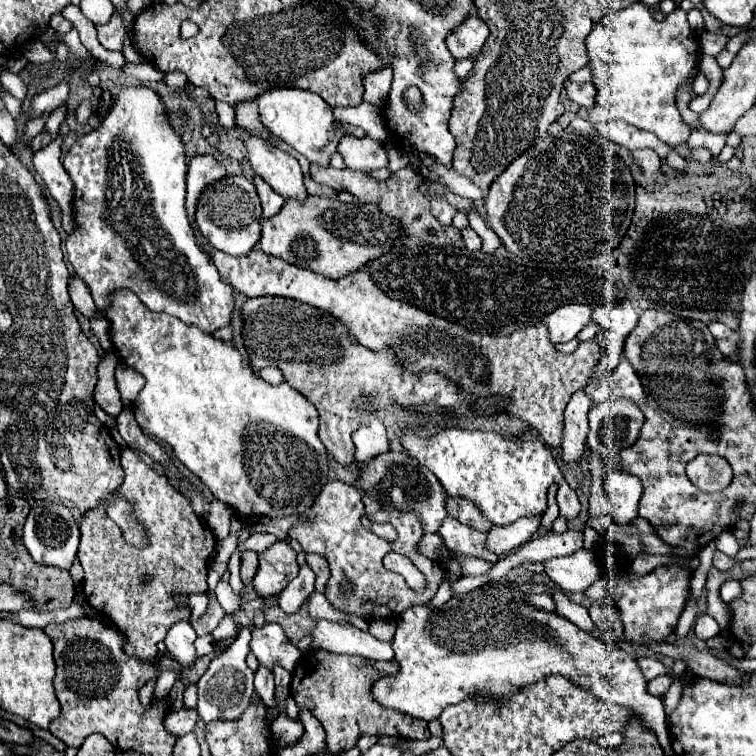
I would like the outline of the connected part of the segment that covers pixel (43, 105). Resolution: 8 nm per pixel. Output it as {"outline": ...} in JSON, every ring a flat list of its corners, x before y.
{"outline":[[67,78,57,84,55,88,47,90,47,92,41,92,33,98,33,104,31,104,31,118,35,116,41,116,43,112,53,112,59,104,65,104,67,102,67,96,69,96,69,82]]}

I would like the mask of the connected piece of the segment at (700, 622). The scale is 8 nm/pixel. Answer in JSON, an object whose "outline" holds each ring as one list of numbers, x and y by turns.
{"outline":[[709,614,697,616,697,620,695,620,695,636,697,636,699,640,709,640,709,638,713,638,717,632,719,632,719,624,717,624]]}

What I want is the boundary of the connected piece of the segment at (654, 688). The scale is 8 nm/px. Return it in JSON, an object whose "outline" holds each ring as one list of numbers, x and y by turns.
{"outline":[[661,676,661,678,655,678,655,680,651,680,649,682,649,694,653,694,653,696,657,696,657,698,663,698,665,696,665,692,669,690,669,686,671,686,671,682,673,682,673,678,671,676]]}

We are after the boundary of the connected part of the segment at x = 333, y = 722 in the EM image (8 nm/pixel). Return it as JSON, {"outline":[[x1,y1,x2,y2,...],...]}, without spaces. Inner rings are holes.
{"outline":[[309,650,297,662,291,680,291,694,299,708,307,708,327,732,327,752,343,752,357,744,357,738,363,735,395,736,407,740,427,740,429,728,425,720,411,718,397,710,381,706,373,694,373,682,397,674,397,660,391,662,373,662,359,656,339,656,327,650]]}

